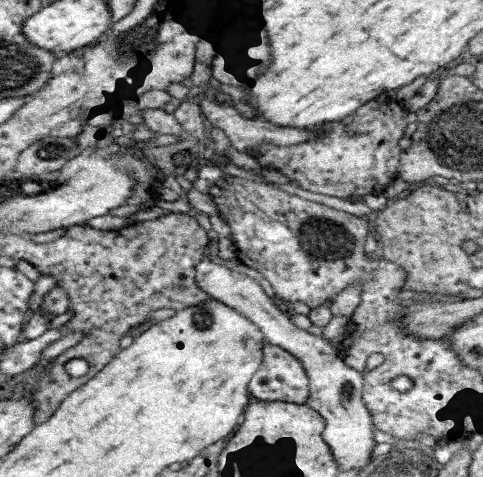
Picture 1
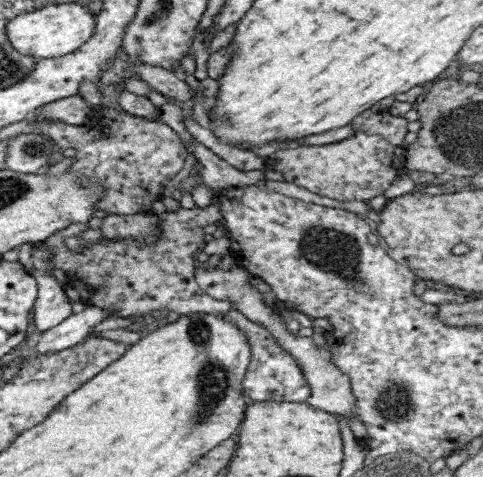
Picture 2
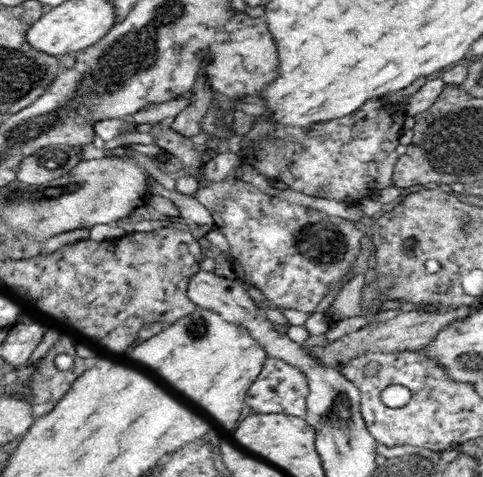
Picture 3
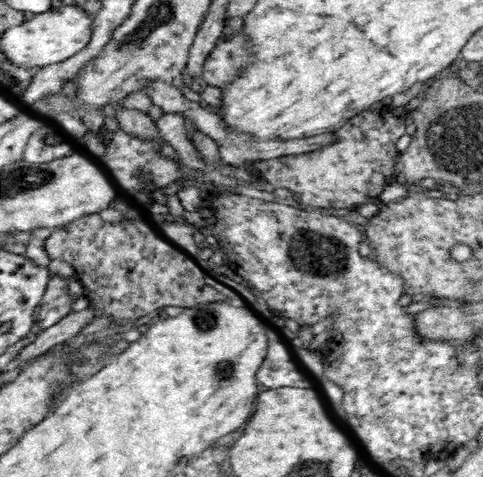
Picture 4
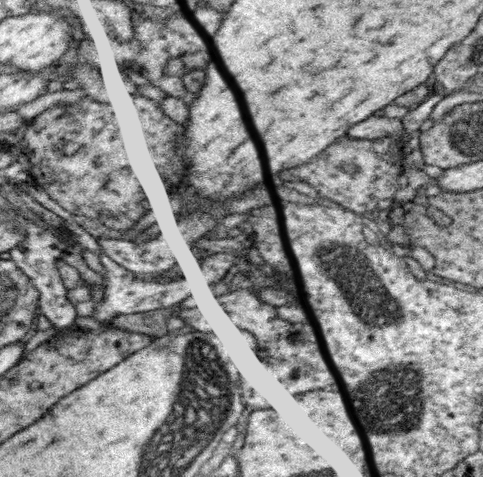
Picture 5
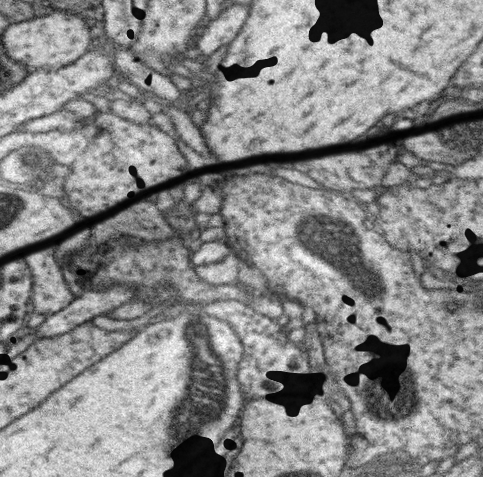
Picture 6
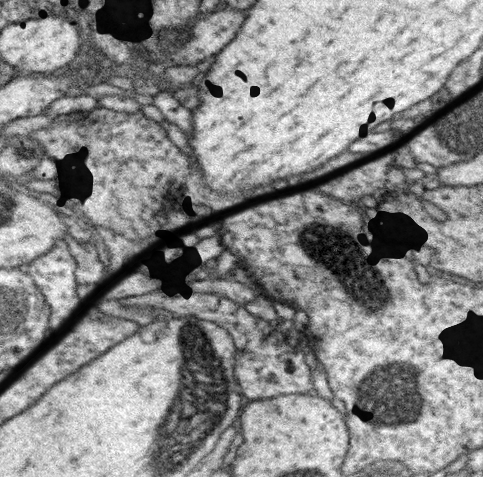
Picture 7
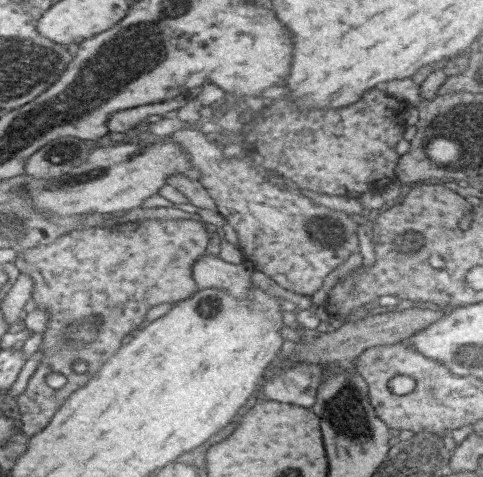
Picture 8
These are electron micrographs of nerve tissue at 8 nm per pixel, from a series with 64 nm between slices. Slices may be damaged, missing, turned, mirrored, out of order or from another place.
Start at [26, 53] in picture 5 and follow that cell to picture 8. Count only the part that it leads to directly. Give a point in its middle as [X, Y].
[88, 12]

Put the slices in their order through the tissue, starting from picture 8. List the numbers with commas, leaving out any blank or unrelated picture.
8, 3, 1, 4, 2, 6, 7, 5

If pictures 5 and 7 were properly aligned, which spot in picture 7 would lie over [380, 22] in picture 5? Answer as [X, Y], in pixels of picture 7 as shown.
[387, 36]

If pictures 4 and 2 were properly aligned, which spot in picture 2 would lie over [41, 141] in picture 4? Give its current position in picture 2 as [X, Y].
[29, 153]

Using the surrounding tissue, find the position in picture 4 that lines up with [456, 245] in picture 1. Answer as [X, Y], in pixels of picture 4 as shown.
[450, 251]

